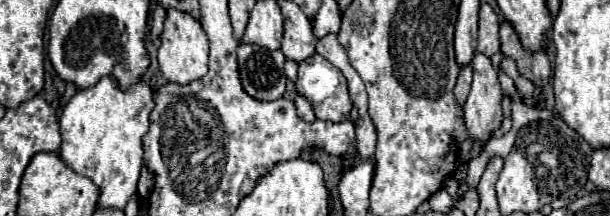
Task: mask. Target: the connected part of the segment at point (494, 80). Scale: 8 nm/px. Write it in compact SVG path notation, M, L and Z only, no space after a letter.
M476 54L472 58L472 88L464 106L466 128L470 138L488 140L488 134L502 124L502 88L498 74L486 54Z

